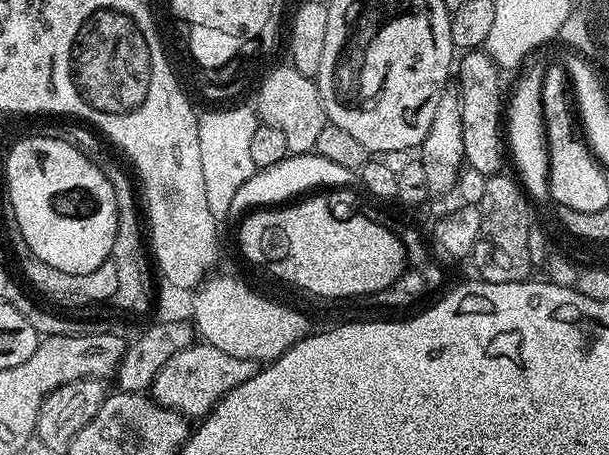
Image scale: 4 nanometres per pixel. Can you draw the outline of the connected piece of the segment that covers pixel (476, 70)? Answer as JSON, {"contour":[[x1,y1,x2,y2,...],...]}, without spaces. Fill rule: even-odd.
{"contour":[[471,50,466,53,463,61,460,59,457,64,457,80,459,76,458,95,461,97,460,106,461,122,464,132,464,154,463,158,466,167,473,170,481,170,481,174,494,176,502,173,503,160,505,164,505,100,499,97,499,79,501,73,492,57,483,50]]}

